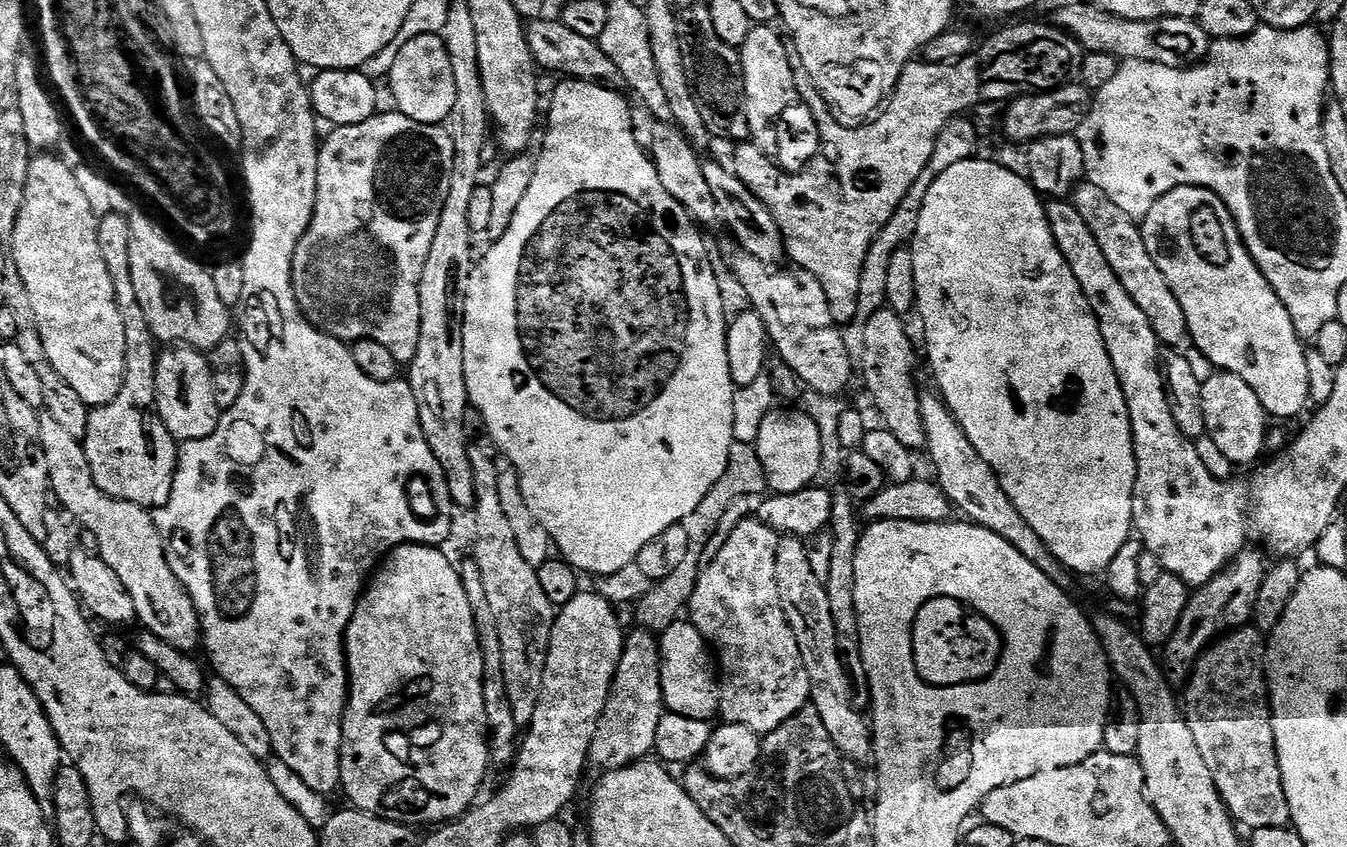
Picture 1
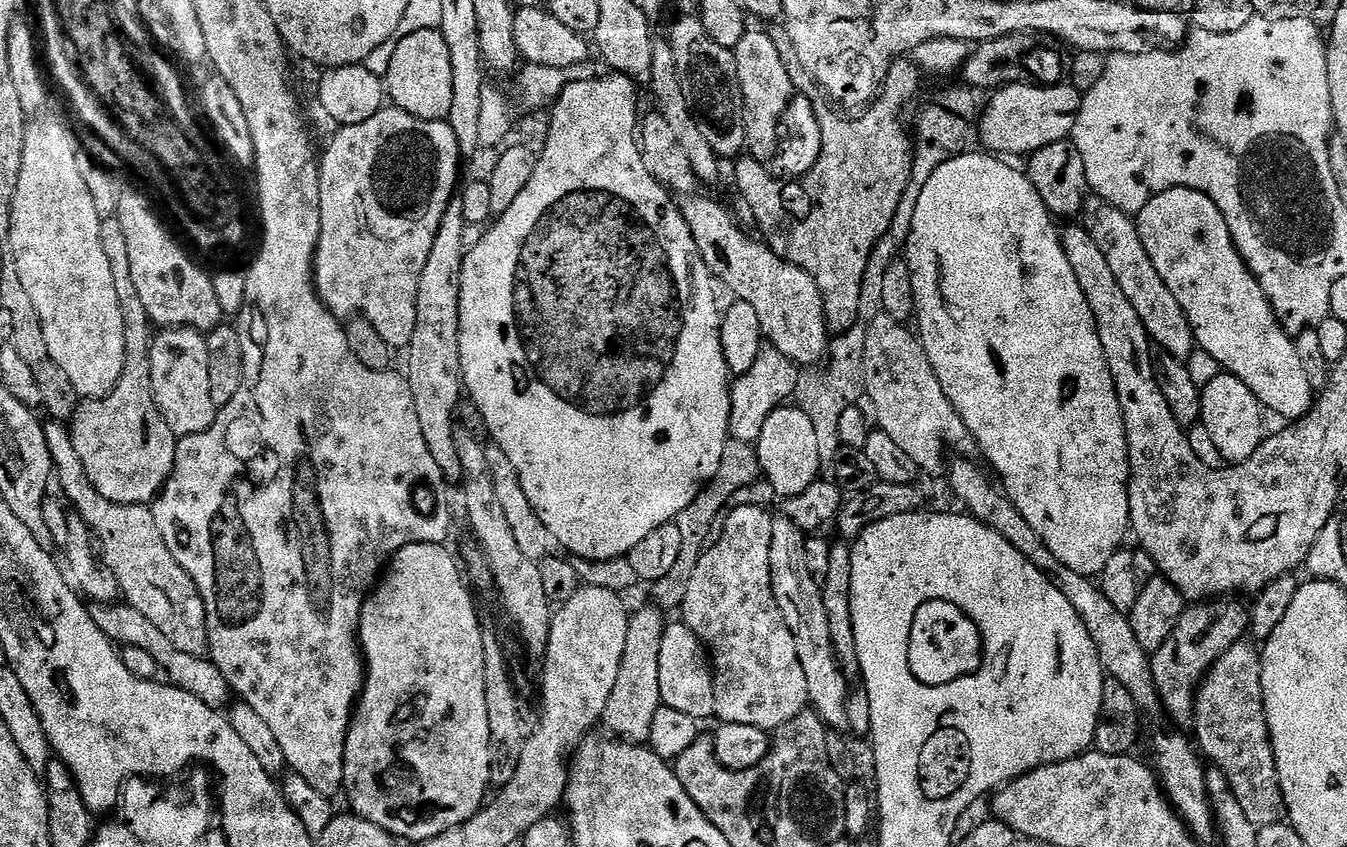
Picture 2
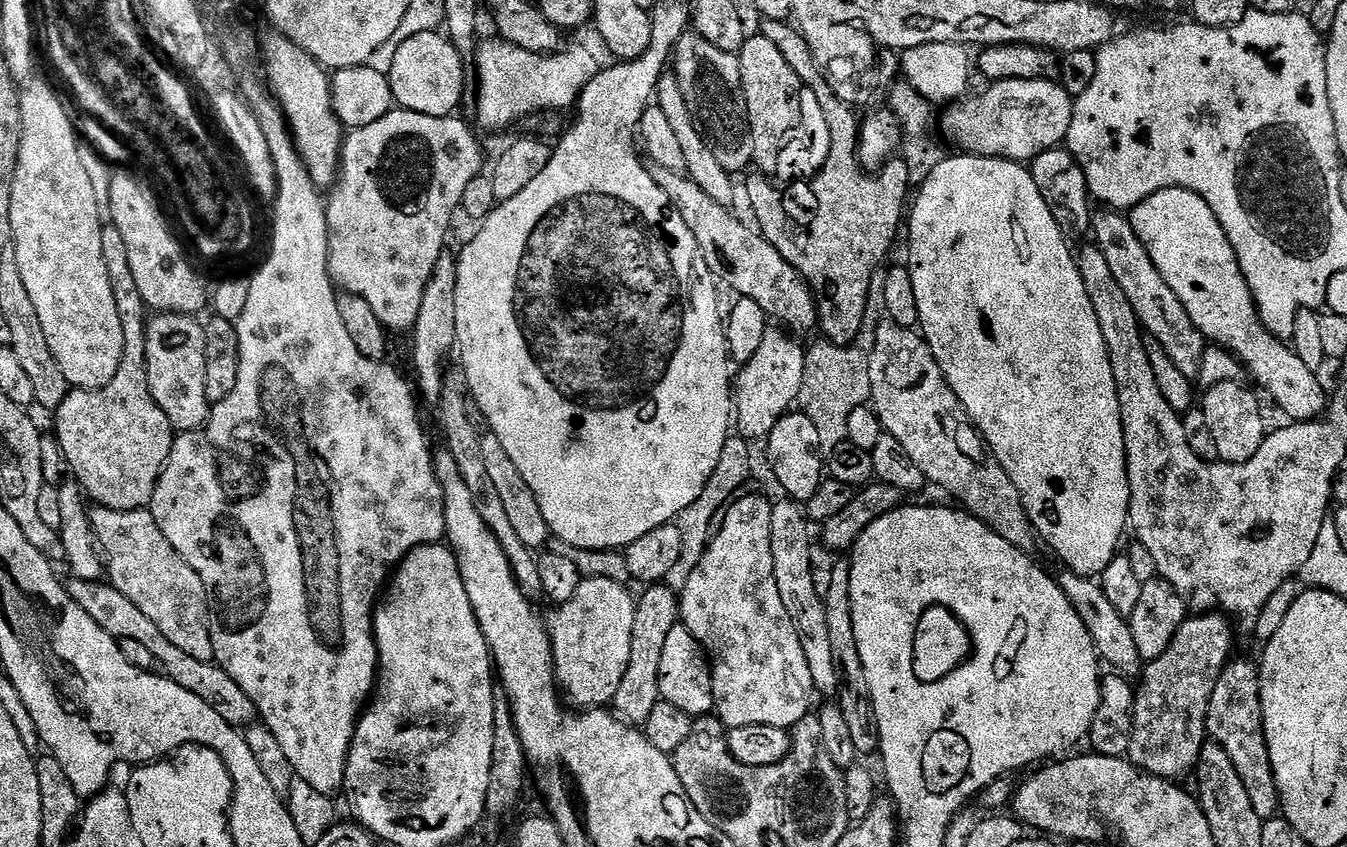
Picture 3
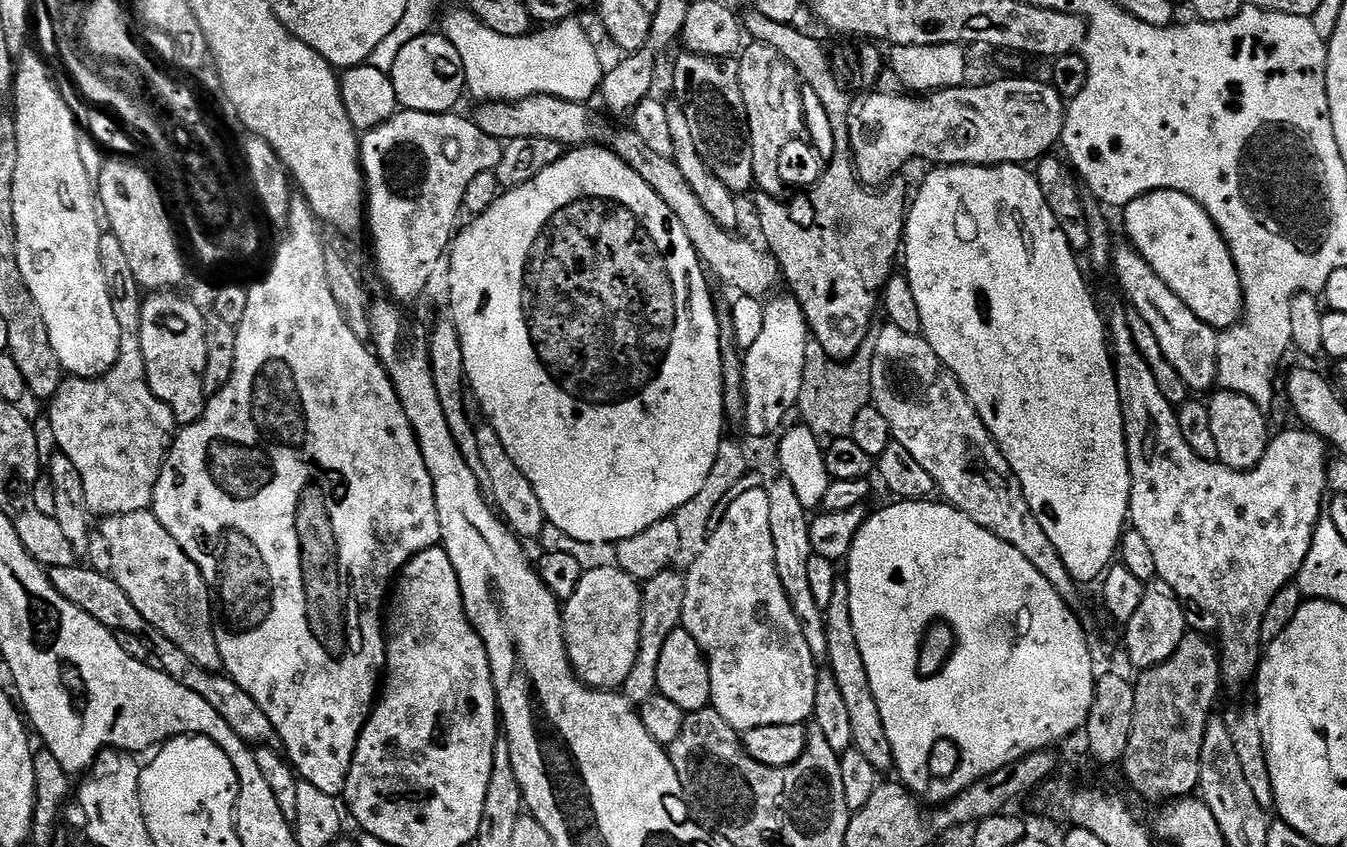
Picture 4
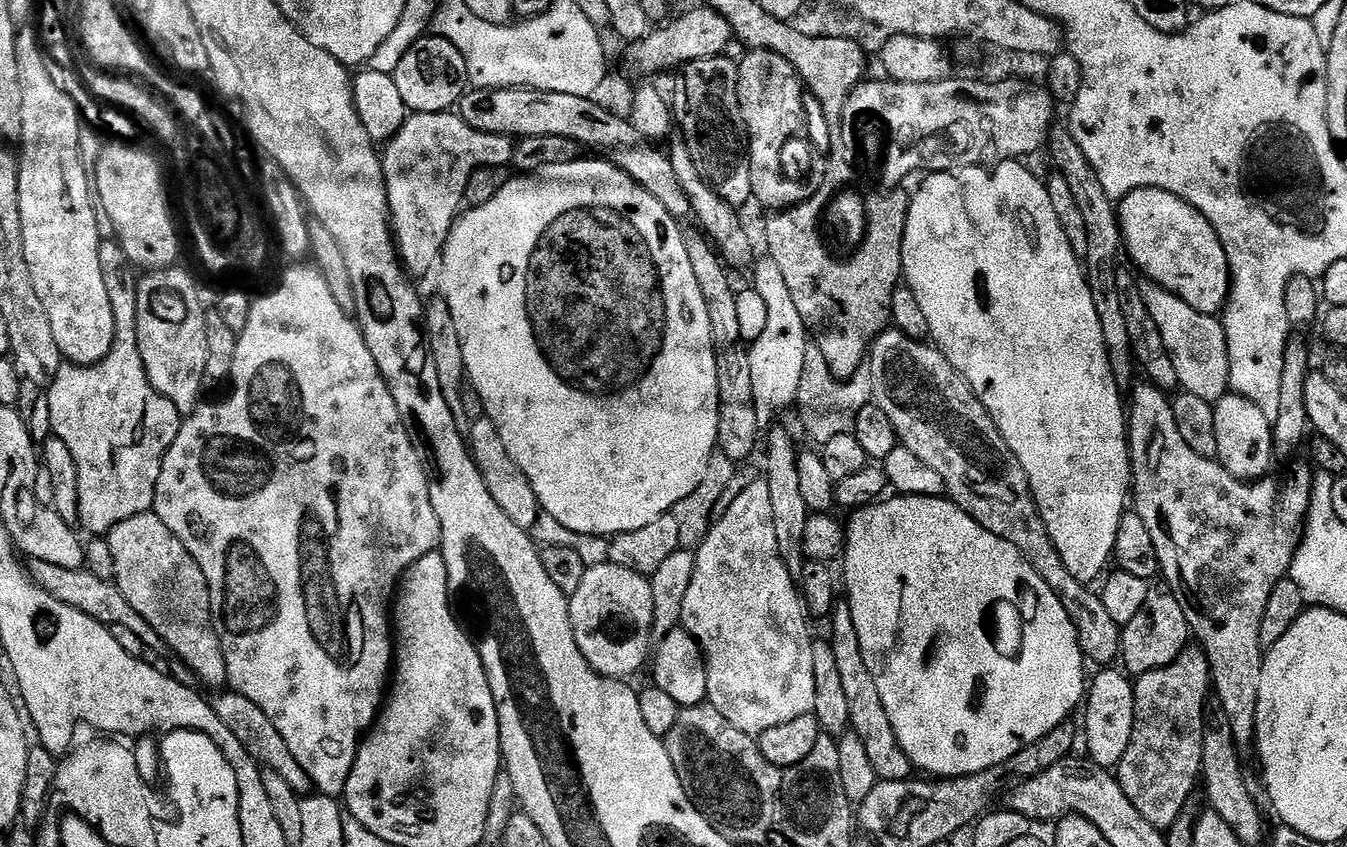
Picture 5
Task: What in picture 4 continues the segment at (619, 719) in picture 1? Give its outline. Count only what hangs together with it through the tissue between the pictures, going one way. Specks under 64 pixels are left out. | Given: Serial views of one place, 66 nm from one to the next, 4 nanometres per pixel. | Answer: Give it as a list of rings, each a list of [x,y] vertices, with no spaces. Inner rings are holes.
[[[676,571],[654,574],[654,578],[642,584],[642,632],[638,642],[638,658],[634,658],[634,667],[630,674],[626,674],[626,682],[622,685],[622,695],[636,706],[657,695],[658,661],[662,658],[662,645],[682,624],[682,606],[686,598],[685,573]]]

